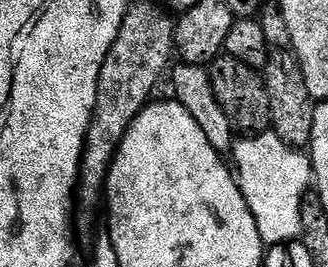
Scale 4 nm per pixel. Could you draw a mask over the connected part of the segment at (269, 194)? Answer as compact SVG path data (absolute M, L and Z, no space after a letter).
M273 131L259 134L257 141L240 141L231 149L235 157L233 165L237 168L236 188L240 200L257 224L258 238L269 247L296 242L302 236L301 195L311 185L311 162L308 156L282 143Z

